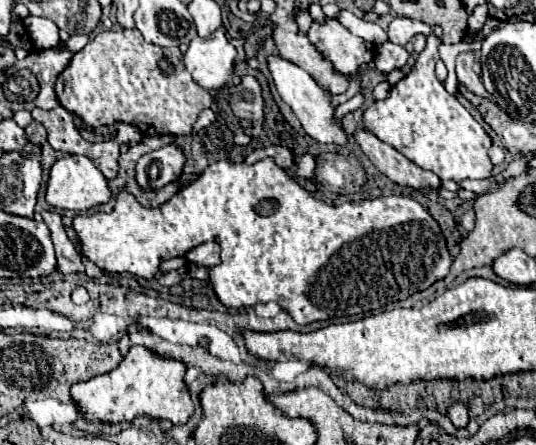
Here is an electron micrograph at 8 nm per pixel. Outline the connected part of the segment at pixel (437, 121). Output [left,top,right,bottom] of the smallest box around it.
[363,25,493,183]

